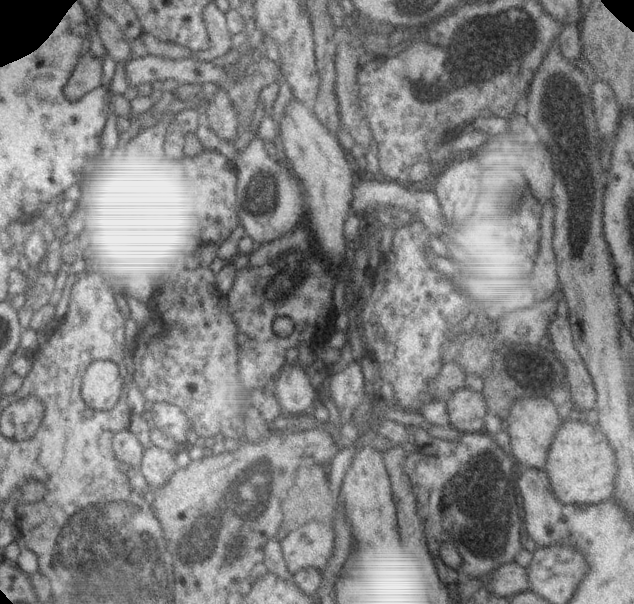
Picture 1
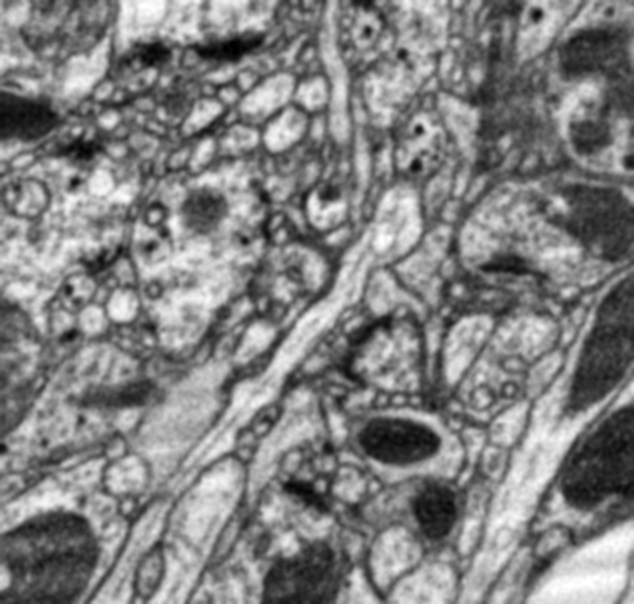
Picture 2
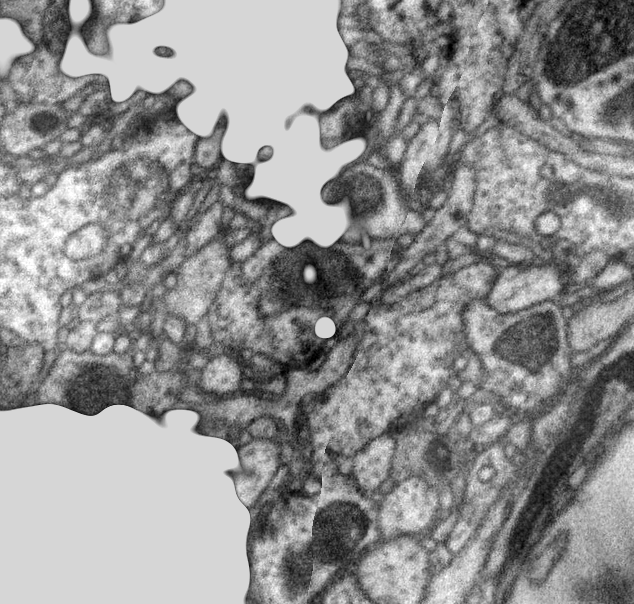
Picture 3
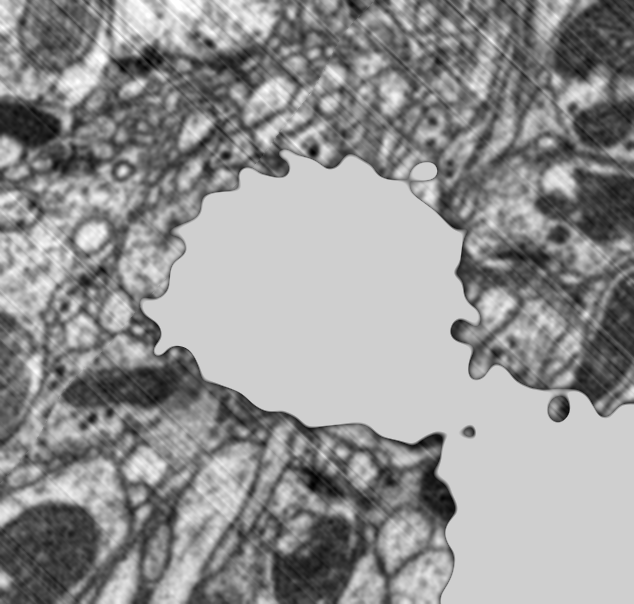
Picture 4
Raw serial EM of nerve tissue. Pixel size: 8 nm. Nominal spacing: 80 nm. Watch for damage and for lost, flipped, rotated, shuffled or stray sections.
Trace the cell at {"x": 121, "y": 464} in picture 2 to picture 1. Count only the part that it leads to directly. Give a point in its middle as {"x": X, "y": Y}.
{"x": 312, "y": 545}

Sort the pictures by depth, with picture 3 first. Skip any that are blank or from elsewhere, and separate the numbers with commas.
3, 1, 4, 2

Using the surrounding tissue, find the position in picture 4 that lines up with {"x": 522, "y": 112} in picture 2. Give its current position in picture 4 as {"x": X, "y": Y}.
{"x": 530, "y": 101}

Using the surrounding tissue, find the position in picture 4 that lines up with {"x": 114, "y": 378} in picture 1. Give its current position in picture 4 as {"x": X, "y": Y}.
{"x": 106, "y": 237}

